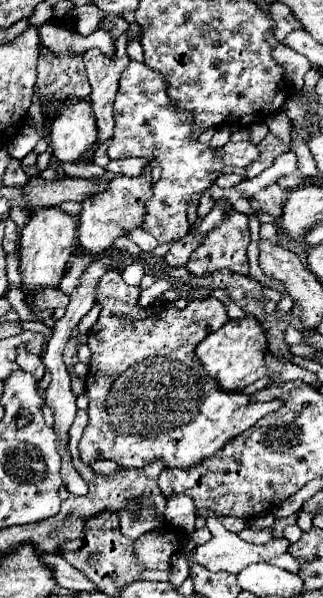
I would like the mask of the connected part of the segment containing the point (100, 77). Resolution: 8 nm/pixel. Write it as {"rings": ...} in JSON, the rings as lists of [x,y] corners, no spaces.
{"rings":[[[127,34],[119,38],[117,44],[117,54],[115,58],[107,58],[101,50],[93,48],[83,54],[85,66],[87,66],[87,76],[89,84],[93,88],[91,92],[91,106],[95,110],[97,118],[97,128],[99,128],[99,144],[105,142],[107,138],[113,136],[113,102],[117,94],[117,84],[121,72],[129,66],[129,56],[127,56]]]}

